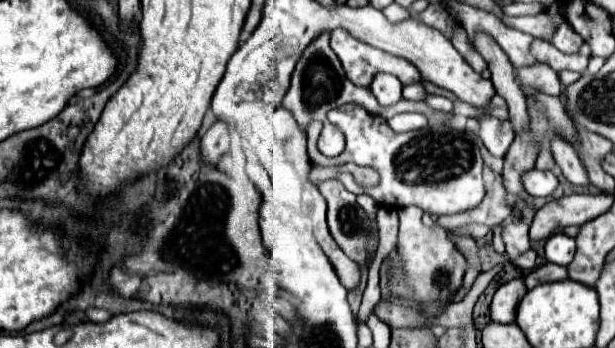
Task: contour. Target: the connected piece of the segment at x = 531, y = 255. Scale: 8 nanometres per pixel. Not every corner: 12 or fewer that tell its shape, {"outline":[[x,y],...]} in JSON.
{"outline":[[536,251],[520,255],[514,265],[520,269],[536,267]]}

